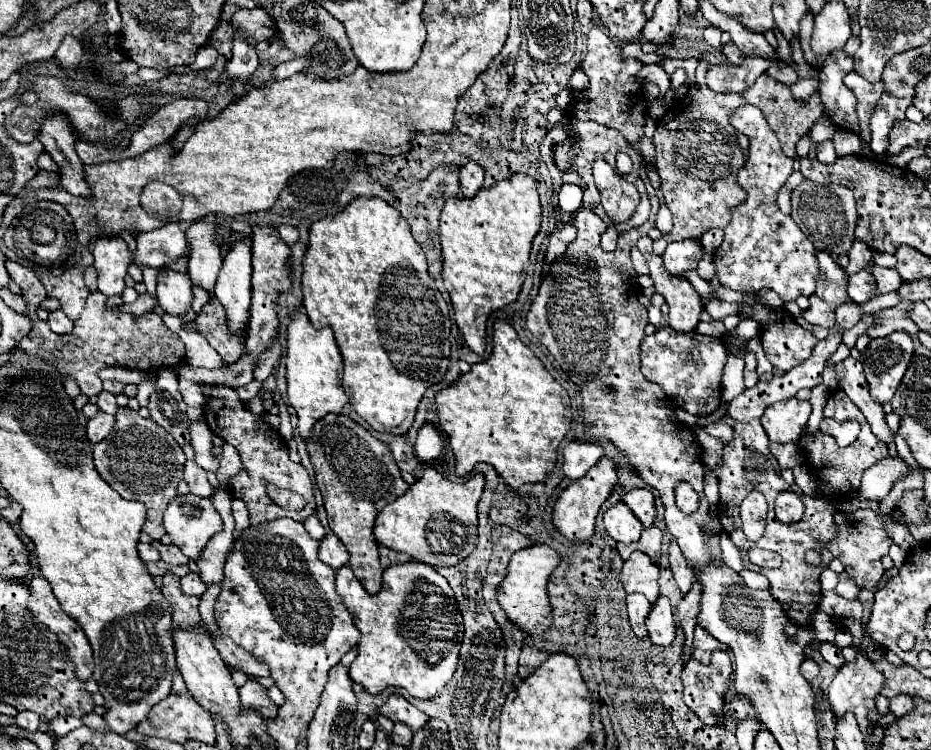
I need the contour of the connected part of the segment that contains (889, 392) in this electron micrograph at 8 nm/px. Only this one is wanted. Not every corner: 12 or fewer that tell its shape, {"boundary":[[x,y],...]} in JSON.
{"boundary":[[905,331],[873,339],[863,353],[871,397],[893,399],[913,339]]}

